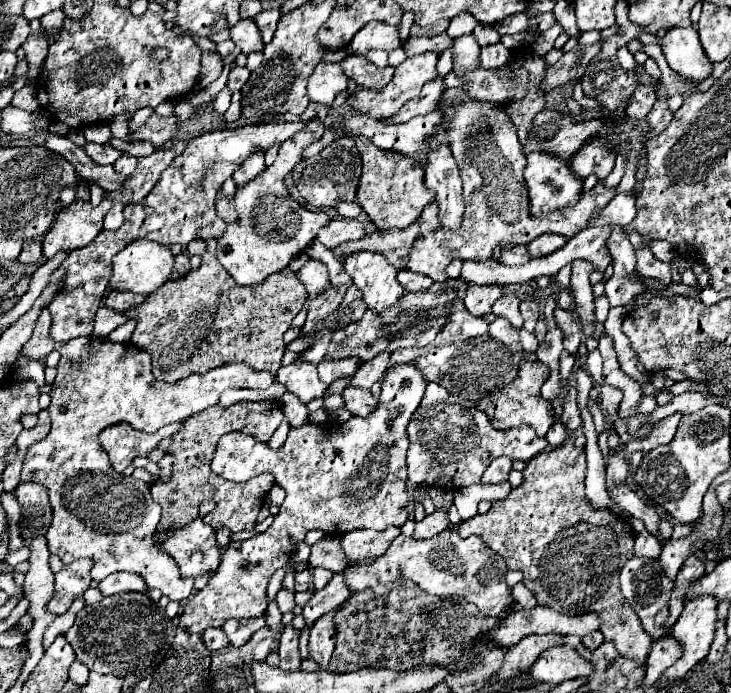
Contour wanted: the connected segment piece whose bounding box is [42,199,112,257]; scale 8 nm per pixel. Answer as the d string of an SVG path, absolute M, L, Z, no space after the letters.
M104 199L98 207L90 207L90 203L84 201L74 201L70 207L62 209L52 229L44 235L44 257L54 257L58 251L88 245L102 231L102 217L110 207L112 201Z

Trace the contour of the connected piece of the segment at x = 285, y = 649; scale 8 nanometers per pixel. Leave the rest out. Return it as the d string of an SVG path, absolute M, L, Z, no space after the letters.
M286 625L282 631L280 647L278 647L282 671L298 671L300 661L302 661L300 651L298 651L298 639L300 639L300 631L292 625Z

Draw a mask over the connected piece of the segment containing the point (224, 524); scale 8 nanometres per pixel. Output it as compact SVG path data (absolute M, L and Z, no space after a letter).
M240 401L230 407L214 405L202 413L188 417L182 423L180 431L172 437L172 447L168 449L168 453L172 453L176 457L176 461L172 465L170 481L154 483L150 487L152 499L162 507L162 519L158 523L158 529L172 529L172 527L188 525L190 521L200 517L198 515L200 503L210 499L216 503L216 507L212 513L202 517L204 523L212 525L214 529L230 529L232 533L252 531L256 525L256 517L262 507L262 501L274 485L274 477L258 475L244 483L230 483L212 473L210 461L212 461L216 443L224 433L242 431L242 433L252 435L256 441L268 441L272 437L272 433L276 431L276 427L282 423L282 419L284 419L284 413L282 413L278 401L258 401L258 403Z

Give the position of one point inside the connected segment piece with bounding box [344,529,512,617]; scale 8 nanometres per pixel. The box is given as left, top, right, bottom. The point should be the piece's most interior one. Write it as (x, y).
(445, 565)

